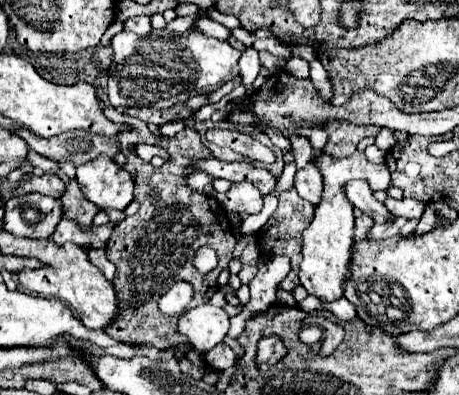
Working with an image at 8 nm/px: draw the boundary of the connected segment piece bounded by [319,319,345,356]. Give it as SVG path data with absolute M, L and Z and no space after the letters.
M324 319L321 326L325 326L325 338L321 340L321 348L319 348L319 356L329 356L343 340L343 328L339 324L329 323L328 320Z

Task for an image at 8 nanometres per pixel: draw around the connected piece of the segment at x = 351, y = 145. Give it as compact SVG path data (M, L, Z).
M329 122L325 126L329 132L329 142L325 146L325 152L341 158L341 156L351 156L357 150L357 142L365 136L377 136L379 128L377 126L351 126L347 122Z

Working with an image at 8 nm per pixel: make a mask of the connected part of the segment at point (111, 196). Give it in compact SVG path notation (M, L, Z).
M99 156L77 168L77 182L83 196L99 208L125 210L133 200L133 178L117 162Z

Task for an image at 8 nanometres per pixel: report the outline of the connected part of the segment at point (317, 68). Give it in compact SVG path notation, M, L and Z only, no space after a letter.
M319 60L311 62L311 76L309 78L311 78L318 95L328 103L332 97L332 85L327 70L321 66Z

